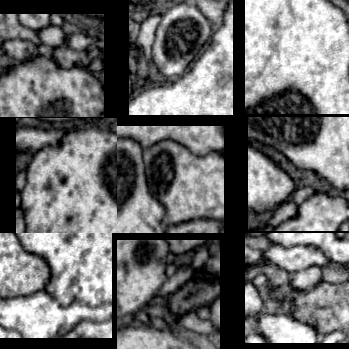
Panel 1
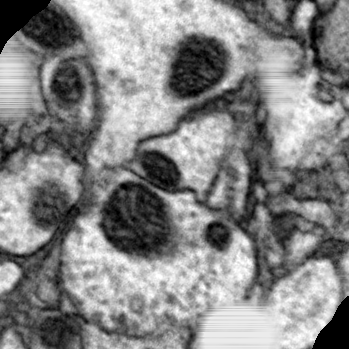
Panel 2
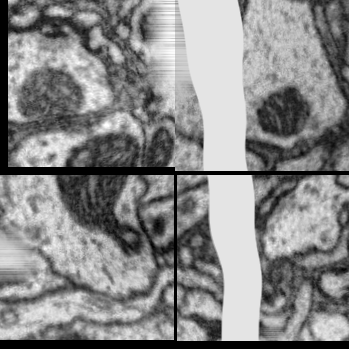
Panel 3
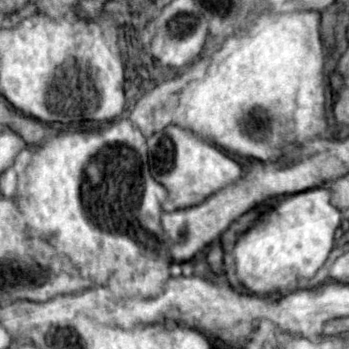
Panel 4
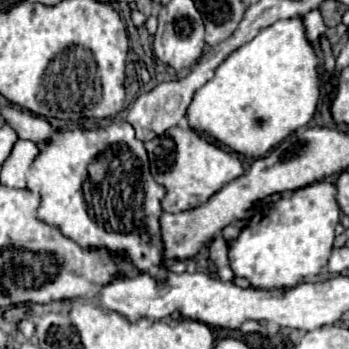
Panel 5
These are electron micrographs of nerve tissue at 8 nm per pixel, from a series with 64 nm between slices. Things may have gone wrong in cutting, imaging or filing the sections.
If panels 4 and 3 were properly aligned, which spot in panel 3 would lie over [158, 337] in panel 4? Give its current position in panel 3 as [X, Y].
[162, 327]

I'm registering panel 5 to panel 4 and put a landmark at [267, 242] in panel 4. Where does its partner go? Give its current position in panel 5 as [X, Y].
[269, 239]

